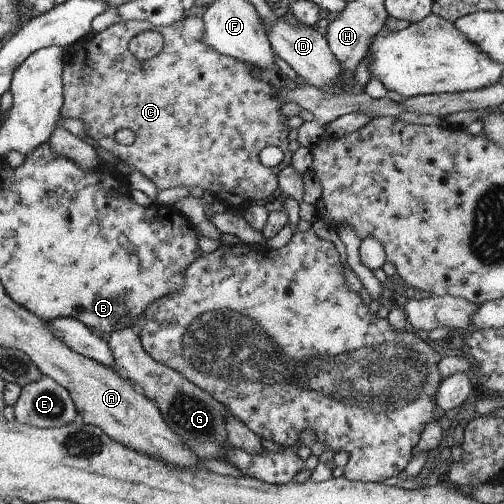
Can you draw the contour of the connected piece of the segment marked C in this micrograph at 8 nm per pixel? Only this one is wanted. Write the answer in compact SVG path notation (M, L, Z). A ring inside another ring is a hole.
M199 13L190 15L188 18L175 22L173 25L167 27L157 28L157 32L163 37L163 49L157 56L150 60L137 60L129 53L128 42L131 38L143 33L151 31L154 27L151 24L140 21L119 21L105 28L102 32L90 32L88 36L82 41L79 40L71 45L70 51L63 60L64 66L62 69L62 96L63 103L60 109L60 116L63 119L71 118L82 120L85 123L87 136L97 142L101 148L112 152L113 155L122 162L131 164L134 168L143 174L155 185L156 192L174 187L199 187L202 191L209 192L216 201L221 201L225 206L247 208L249 205L259 202L267 198L278 187L276 175L279 170L290 165L290 152L288 146L288 129L286 128L287 117L283 117L279 113L279 105L274 100L274 94L279 91L274 87L253 79L248 73L250 69L257 70L256 67L235 61L233 58L225 57L214 52L210 47L202 44L199 41L200 34L202 33L202 18ZM125 129L129 135L129 142L126 145L117 144L115 142L114 134L118 130ZM267 146L276 146L283 153L282 162L273 167L265 168L259 162L258 153Z

